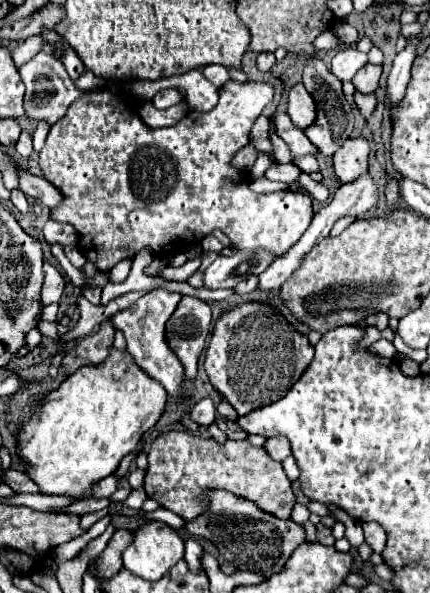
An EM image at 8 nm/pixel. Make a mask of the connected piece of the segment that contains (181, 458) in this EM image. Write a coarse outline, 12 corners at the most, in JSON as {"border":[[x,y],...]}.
{"border":[[179,430],[155,438],[145,492],[181,518],[207,488],[281,518],[283,464],[247,440]]}

